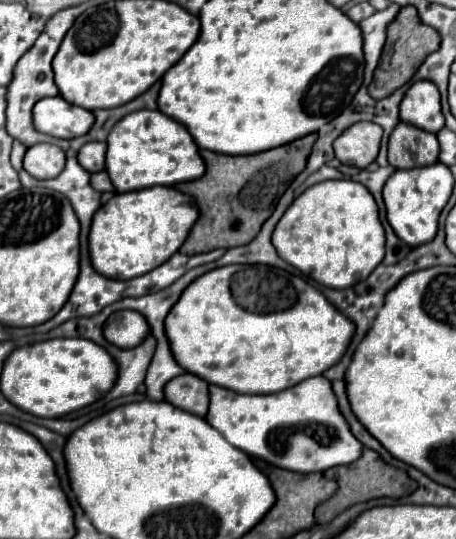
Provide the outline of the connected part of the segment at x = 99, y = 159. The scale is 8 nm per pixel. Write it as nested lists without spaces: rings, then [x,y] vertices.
[[[87,143],[79,151],[79,163],[89,173],[103,171],[105,169],[105,153],[107,153],[107,143]]]

